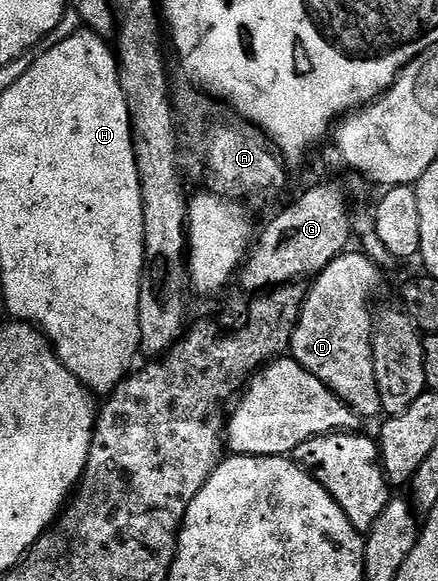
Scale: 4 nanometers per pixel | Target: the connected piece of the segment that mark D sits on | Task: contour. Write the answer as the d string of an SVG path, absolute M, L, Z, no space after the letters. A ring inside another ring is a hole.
M346 251L340 257L335 258L322 273L318 273L316 277L312 278L311 284L308 286L305 294L303 311L301 312L299 323L295 327L295 335L293 336L293 344L291 346L293 360L299 362L308 373L315 375L315 379L322 381L342 403L349 406L357 414L358 418L361 419L365 419L365 417L380 418L382 416L379 387L375 383L375 363L373 362L373 327L375 324L375 313L374 310L369 310L369 300L372 299L373 292L380 287L381 277L383 277L382 270L378 269L377 264L370 257L365 256L360 251Z

